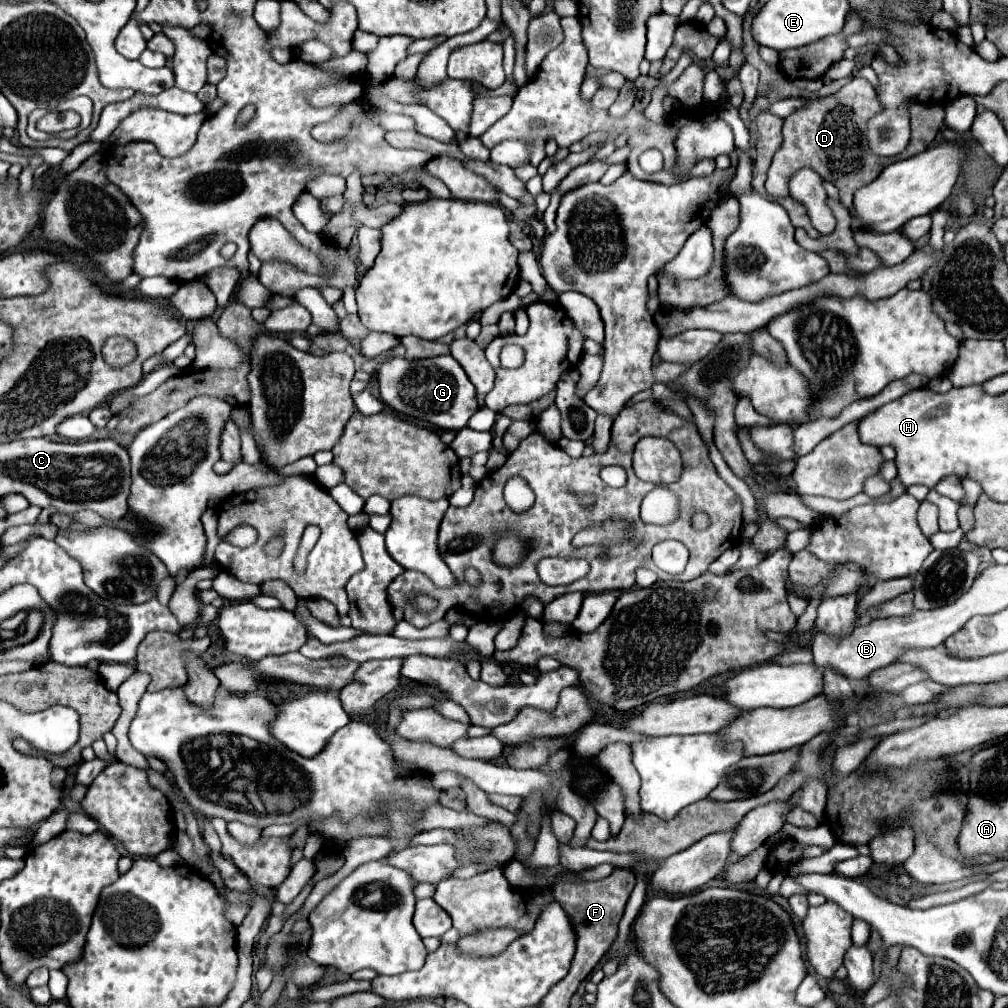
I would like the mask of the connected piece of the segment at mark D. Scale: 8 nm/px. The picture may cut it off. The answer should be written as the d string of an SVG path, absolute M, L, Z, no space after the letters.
M853 76L849 84L831 96L811 98L805 108L785 118L783 146L775 154L765 182L767 194L773 198L787 198L787 180L791 180L799 168L813 168L823 180L839 188L841 204L853 214L855 190L873 182L887 164L865 146L865 122L877 112L881 112L881 102L877 100L875 88L861 76Z

